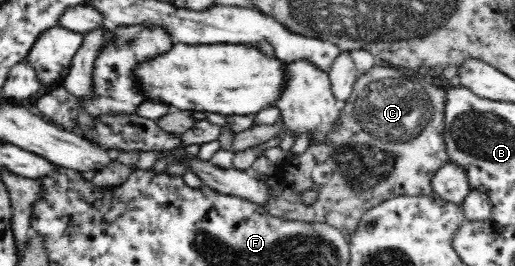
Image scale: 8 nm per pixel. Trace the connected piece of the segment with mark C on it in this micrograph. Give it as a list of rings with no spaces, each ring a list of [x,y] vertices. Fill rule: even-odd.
[[[374,65],[370,70],[362,74],[362,76],[356,79],[354,83],[353,90],[349,94],[348,100],[341,105],[341,115],[338,120],[339,126],[335,129],[335,133],[328,135],[328,142],[326,144],[310,144],[308,149],[305,152],[300,154],[293,154],[288,152],[288,156],[284,158],[284,162],[278,167],[276,176],[278,176],[277,184],[280,192],[274,194],[272,198],[278,196],[276,202],[270,202],[266,206],[266,210],[274,216],[280,216],[280,218],[290,218],[293,221],[304,221],[304,222],[319,222],[326,223],[338,230],[341,230],[343,235],[352,234],[357,228],[359,220],[362,218],[368,210],[390,200],[390,198],[396,198],[398,196],[410,196],[410,197],[432,197],[435,195],[434,189],[432,188],[432,180],[434,174],[437,174],[437,171],[446,166],[449,162],[449,154],[447,153],[446,144],[445,144],[445,104],[446,102],[446,91],[434,85],[432,78],[430,76],[413,76],[411,72],[403,72],[397,68],[392,67],[383,67]],[[316,166],[322,166],[320,170],[324,170],[324,166],[330,170],[330,176],[324,184],[318,184],[314,182],[312,178],[312,172],[316,170]],[[306,189],[316,189],[318,192],[318,201],[313,206],[306,206],[302,203],[302,194],[306,192]]]

